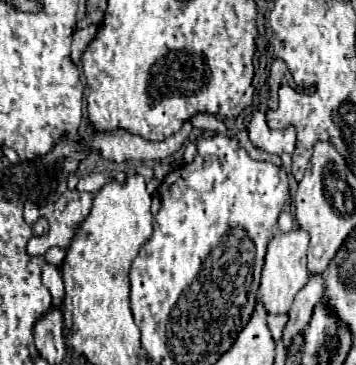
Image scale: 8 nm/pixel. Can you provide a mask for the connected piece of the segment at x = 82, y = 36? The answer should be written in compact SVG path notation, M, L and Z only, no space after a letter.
M87 26L87 28L79 28L75 34L73 34L73 52L71 52L71 58L75 60L75 64L79 64L81 60L81 54L85 52L87 44L95 38L97 34L97 26Z

